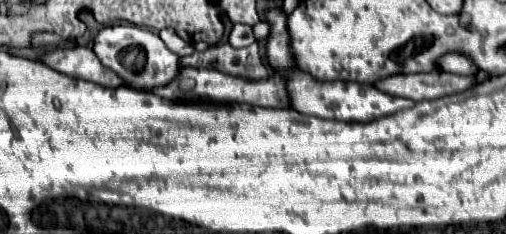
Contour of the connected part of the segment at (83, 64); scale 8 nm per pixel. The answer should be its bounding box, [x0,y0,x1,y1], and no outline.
[42,47,124,87]

